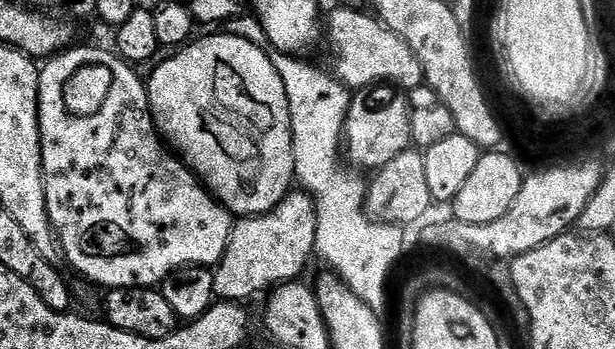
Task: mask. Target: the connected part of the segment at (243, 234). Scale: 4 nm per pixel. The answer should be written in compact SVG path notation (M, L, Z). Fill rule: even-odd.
M305 192L287 194L276 209L266 214L239 217L224 256L213 267L215 299L242 304L245 298L265 295L286 282L301 279L310 258L315 257L316 222L317 208Z

